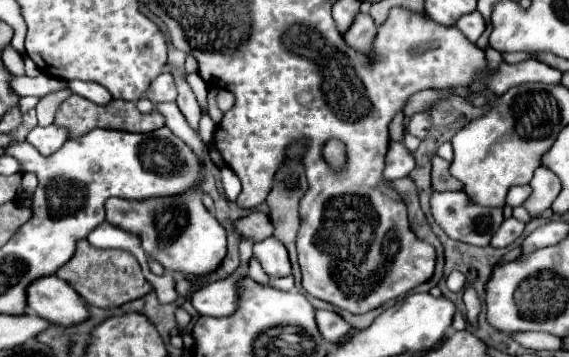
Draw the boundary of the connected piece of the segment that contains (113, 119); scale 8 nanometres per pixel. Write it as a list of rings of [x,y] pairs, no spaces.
[[[72,94],[62,103],[62,107],[58,109],[54,123],[66,127],[69,132],[68,138],[74,138],[78,137],[78,135],[84,135],[86,131],[92,131],[96,127],[122,129],[122,131],[130,131],[130,133],[150,133],[154,129],[160,129],[164,125],[164,119],[162,119],[162,115],[156,109],[152,113],[148,113],[148,115],[142,115],[136,109],[136,103],[132,103],[132,101],[122,101],[122,99],[116,101],[114,99],[108,105],[96,105],[96,103],[80,97],[80,95]]]

